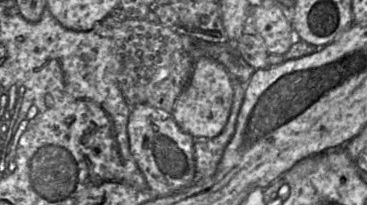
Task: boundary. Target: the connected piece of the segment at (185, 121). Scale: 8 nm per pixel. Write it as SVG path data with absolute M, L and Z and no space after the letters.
M208 57L194 61L189 82L174 103L171 113L173 119L184 132L195 140L216 137L226 125L233 102L231 79L226 68Z

